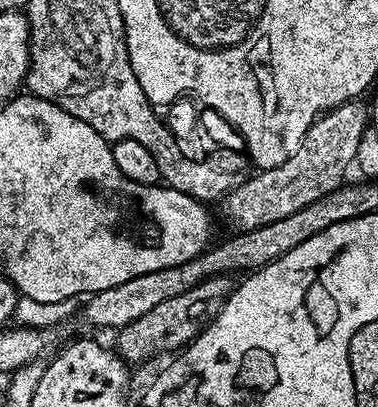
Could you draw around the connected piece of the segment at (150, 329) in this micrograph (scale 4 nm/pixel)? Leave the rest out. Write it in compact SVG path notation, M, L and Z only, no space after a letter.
M229 276L209 277L207 281L202 281L196 287L184 291L184 295L176 295L165 303L152 307L152 311L140 315L136 323L128 323L124 328L117 330L118 356L127 363L133 363L133 361L146 361L149 357L158 357L161 353L177 354L214 320L235 288L235 282Z

